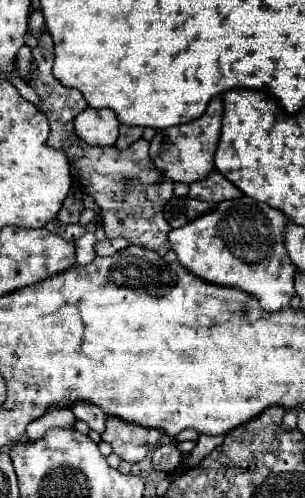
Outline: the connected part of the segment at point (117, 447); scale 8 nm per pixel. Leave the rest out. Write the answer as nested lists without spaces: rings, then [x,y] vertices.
[[[107,418],[107,428],[101,434],[103,442],[111,444],[113,452],[127,462],[139,462],[145,458],[145,454],[159,444],[163,432],[153,428],[143,428],[135,424],[127,424],[119,418]]]

